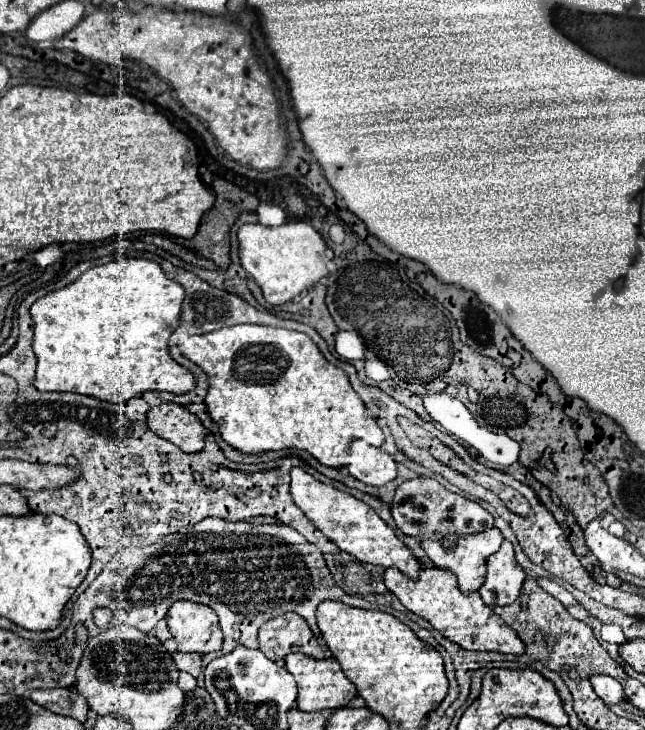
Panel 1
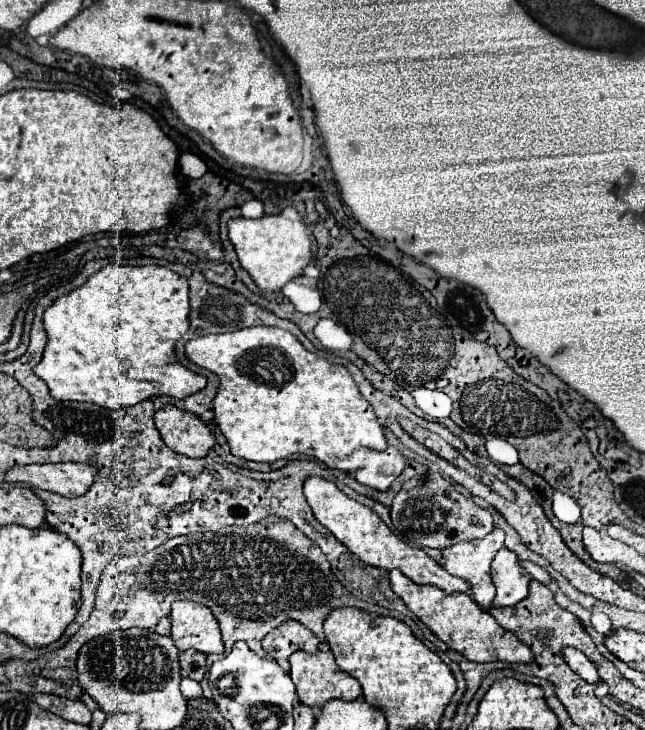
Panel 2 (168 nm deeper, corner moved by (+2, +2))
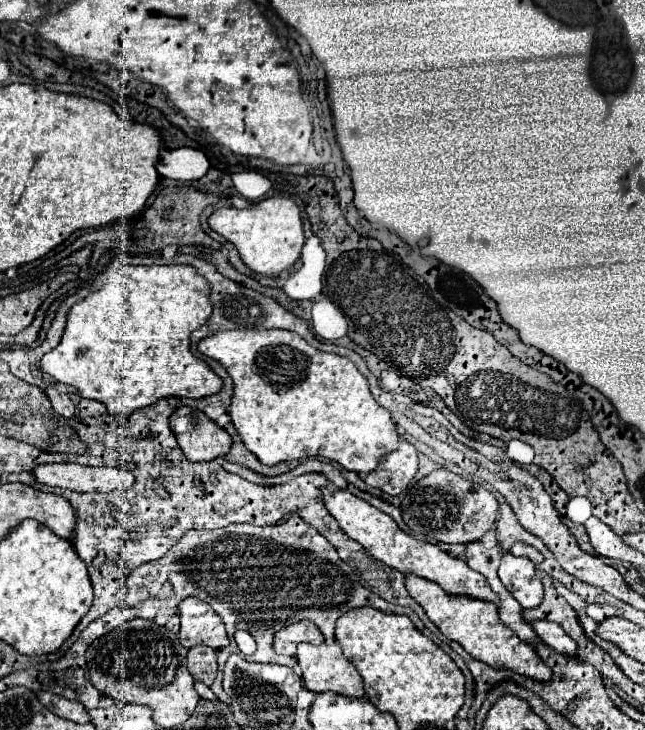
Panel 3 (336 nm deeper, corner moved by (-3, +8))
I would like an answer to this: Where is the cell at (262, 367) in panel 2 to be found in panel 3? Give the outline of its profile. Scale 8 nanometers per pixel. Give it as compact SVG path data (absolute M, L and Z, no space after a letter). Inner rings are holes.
M285 329L219 331L201 339L197 349L203 355L219 361L233 379L235 387L229 417L245 447L263 465L307 457L325 457L337 461L349 471L369 473L377 469L379 457L397 449L399 435L395 423L391 421L391 413L373 399L367 379L347 357L319 351L297 333Z

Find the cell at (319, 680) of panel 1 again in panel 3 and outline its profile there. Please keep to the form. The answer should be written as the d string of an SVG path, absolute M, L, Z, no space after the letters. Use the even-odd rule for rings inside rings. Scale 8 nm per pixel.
M301 643L297 647L297 661L301 665L301 679L303 679L303 685L313 691L313 693L327 693L327 691L335 691L339 695L345 695L345 697L363 697L365 691L363 691L363 679L359 677L359 671L355 669L353 663L349 663L345 657L343 657L343 651L337 643L333 645L311 645L311 643Z

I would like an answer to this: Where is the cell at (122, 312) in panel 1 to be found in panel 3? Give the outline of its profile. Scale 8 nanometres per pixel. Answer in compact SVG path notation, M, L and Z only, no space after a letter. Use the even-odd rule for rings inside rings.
M121 265L107 283L77 301L67 313L61 343L41 359L41 371L73 385L81 397L107 405L113 415L131 415L163 397L215 395L223 381L193 357L189 335L211 315L209 285L191 265Z

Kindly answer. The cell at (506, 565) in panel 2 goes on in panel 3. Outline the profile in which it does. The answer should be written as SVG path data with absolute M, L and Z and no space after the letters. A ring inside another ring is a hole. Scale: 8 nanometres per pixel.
M505 551L499 565L499 579L503 581L505 589L521 603L523 609L531 609L541 603L543 585L537 577L533 561L515 557L513 553Z

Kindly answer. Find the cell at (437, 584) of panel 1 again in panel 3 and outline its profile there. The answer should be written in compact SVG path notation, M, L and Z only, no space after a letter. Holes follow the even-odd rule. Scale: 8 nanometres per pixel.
M405 573L405 587L409 595L423 607L427 617L439 627L439 631L451 639L457 641L473 659L485 661L487 665L499 669L499 667L509 667L515 673L539 679L539 681L549 681L551 669L541 661L541 657L535 653L535 649L523 641L511 629L507 629L501 621L499 615L495 613L495 603L473 599L473 597L451 597L447 595L439 585L417 577L413 573Z

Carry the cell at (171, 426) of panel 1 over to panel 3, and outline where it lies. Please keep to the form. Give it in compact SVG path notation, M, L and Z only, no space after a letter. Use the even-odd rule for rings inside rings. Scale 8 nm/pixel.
M195 407L175 409L169 425L189 461L211 461L231 447L229 433Z

